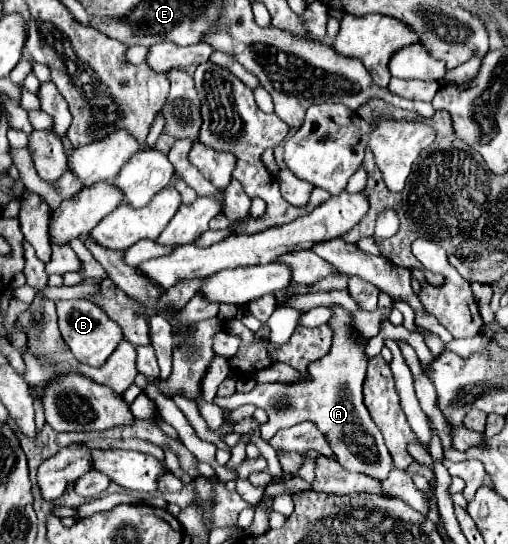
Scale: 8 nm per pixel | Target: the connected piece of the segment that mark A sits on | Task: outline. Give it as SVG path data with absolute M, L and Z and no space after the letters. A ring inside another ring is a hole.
M339 304L329 306L329 310L333 312L329 320L329 326L333 330L331 350L323 358L307 366L309 378L301 376L297 382L291 384L257 382L251 392L247 394L235 392L235 396L227 400L215 400L215 404L227 410L235 410L243 404L253 404L257 408L263 408L269 418L261 426L263 440L269 440L281 428L291 428L299 422L313 422L325 434L329 446L333 448L343 468L347 468L349 472L363 472L379 480L385 480L393 468L393 458L383 442L383 434L379 432L377 424L371 420L361 394L361 384L365 378L365 362L367 362L365 356L367 340L363 340L353 328L351 322L353 314L349 310L345 310Z

